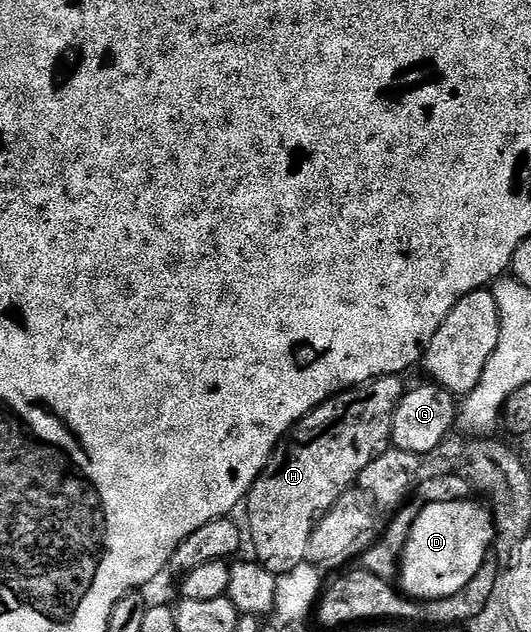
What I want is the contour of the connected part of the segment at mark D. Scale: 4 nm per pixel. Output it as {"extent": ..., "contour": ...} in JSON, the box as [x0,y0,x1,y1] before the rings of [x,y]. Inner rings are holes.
{"extent":[400,498,496,601],"contour":[[[473,498],[461,499],[460,501],[448,501],[447,503],[433,503],[428,505],[416,517],[412,525],[407,544],[404,545],[400,562],[401,590],[412,600],[431,601],[451,597],[464,589],[476,572],[484,565],[486,555],[492,551],[496,543],[494,516],[491,508],[474,503]]]}

